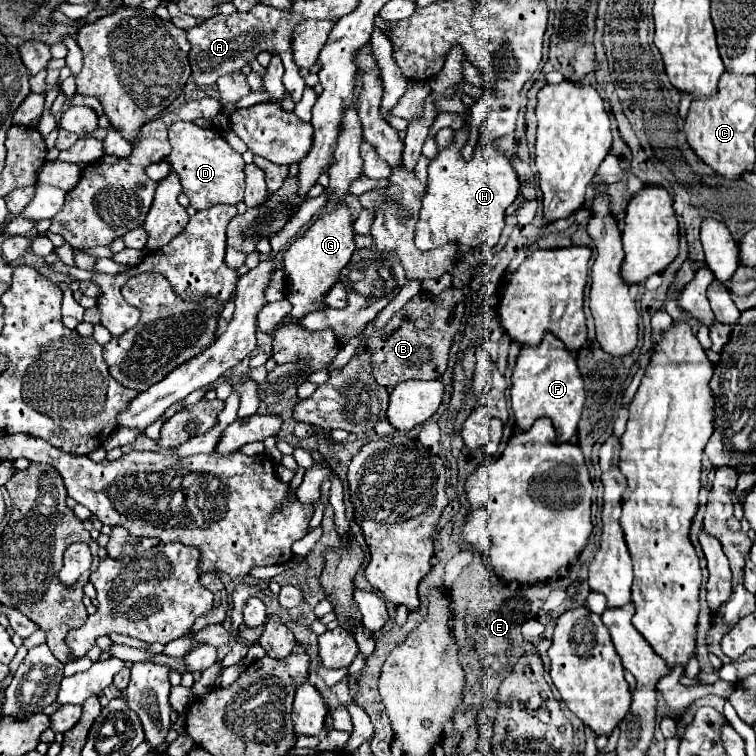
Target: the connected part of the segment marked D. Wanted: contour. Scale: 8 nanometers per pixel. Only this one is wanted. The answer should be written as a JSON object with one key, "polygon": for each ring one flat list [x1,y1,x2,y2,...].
{"polygon":[[174,122,168,130,172,152,170,168,180,176,184,194,196,210,212,208,216,204,236,206,244,200,244,160,234,152,216,128,200,128,192,122]]}

